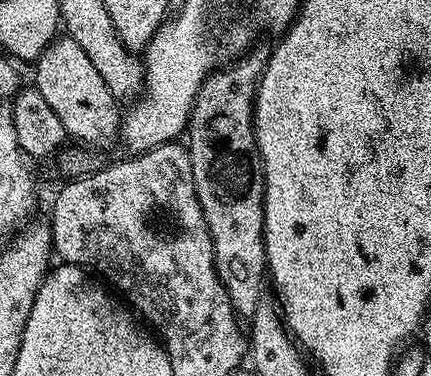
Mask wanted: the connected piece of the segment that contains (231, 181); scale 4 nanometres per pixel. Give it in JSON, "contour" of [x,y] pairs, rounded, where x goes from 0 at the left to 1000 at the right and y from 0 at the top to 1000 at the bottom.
{"contour":[[[545,160],[538,162],[534,170],[520,173],[515,181],[501,184],[466,223],[466,234],[457,245],[457,255],[452,258],[452,274],[448,277],[448,287],[443,290],[443,314],[434,324],[434,340],[429,348],[429,386],[434,396],[441,399],[443,404],[443,444],[448,447],[448,489],[452,492],[452,508],[457,511],[457,532],[466,543],[466,564],[476,564],[476,585],[485,596],[485,617],[490,620],[490,636],[494,638],[494,670],[499,673],[499,721],[506,723],[508,729],[513,755],[522,766],[527,785],[531,787],[531,798],[541,809],[541,819],[545,822],[548,835],[555,838],[557,848],[578,851],[582,848],[585,840],[589,840],[592,822],[596,819],[596,809],[601,806],[603,790],[613,779],[610,739],[615,750],[615,731],[622,726],[619,673],[615,670],[615,649],[610,646],[610,428],[606,426],[606,415],[601,412],[599,396],[592,383],[592,245],[594,239],[601,237],[601,207],[610,199],[613,168],[608,162],[603,165],[564,165],[564,162],[573,160]]]}

